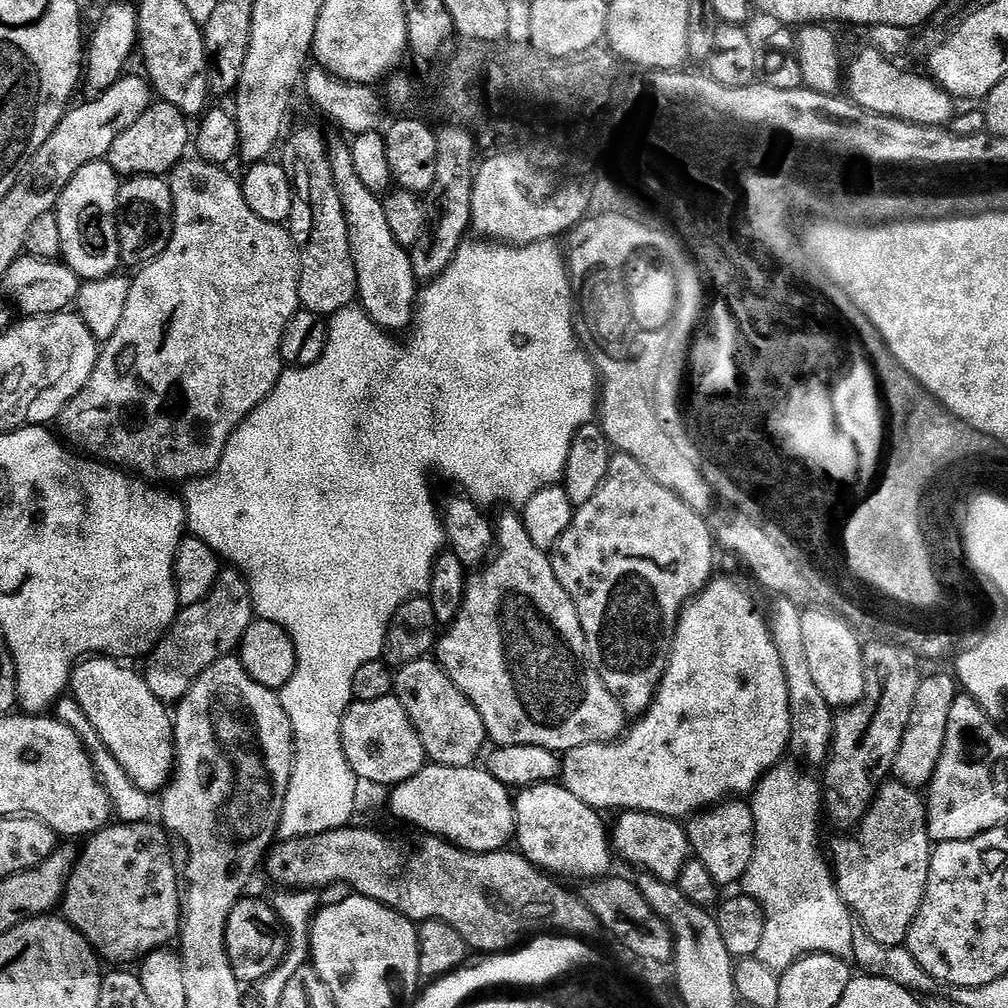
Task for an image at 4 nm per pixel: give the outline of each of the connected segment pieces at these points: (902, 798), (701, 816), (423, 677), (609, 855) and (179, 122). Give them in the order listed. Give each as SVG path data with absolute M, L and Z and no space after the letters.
M892 778L880 785L876 792L876 798L872 801L871 808L868 809L867 816L860 821L858 825L860 837L857 838L853 844L848 844L844 848L844 856L840 856L834 860L834 875L836 878L836 885L838 886L842 898L848 902L849 908L852 909L855 919L866 929L867 932L872 933L874 942L882 942L882 946L887 948L899 948L908 939L908 931L914 922L914 918L918 914L918 910L924 901L924 895L928 889L928 879L930 878L930 862L932 861L932 849L934 841L930 838L928 833L928 810L926 807L926 800L917 789L908 788L899 780Z
M740 798L720 802L707 810L701 810L687 821L688 843L695 859L706 866L706 870L715 873L719 868L737 868L743 870L750 866L756 849L756 823L751 803L744 804Z
M432 658L415 660L399 669L394 676L394 695L402 702L418 738L422 738L424 755L433 764L451 768L471 768L485 751L484 740L489 739L482 714L476 705L462 694L455 679L448 676Z
M556 782L536 784L533 788L523 789L515 797L514 807L514 844L520 855L528 859L529 865L556 878L577 876L583 882L603 877L609 871L607 868L614 861L609 829L604 829L601 813L574 798L570 790Z
M153 102L130 126L130 130L122 130L118 134L114 146L110 146L106 163L121 178L134 176L163 176L167 177L177 164L181 163L190 152L190 128L184 112L176 102Z

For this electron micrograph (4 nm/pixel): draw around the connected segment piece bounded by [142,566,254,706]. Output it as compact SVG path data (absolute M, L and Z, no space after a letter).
M228 566L221 571L218 584L202 602L179 609L175 624L164 633L147 657L148 669L143 669L142 675L154 698L166 706L179 704L190 686L194 686L197 678L215 660L233 655L253 622L252 595L244 577Z

